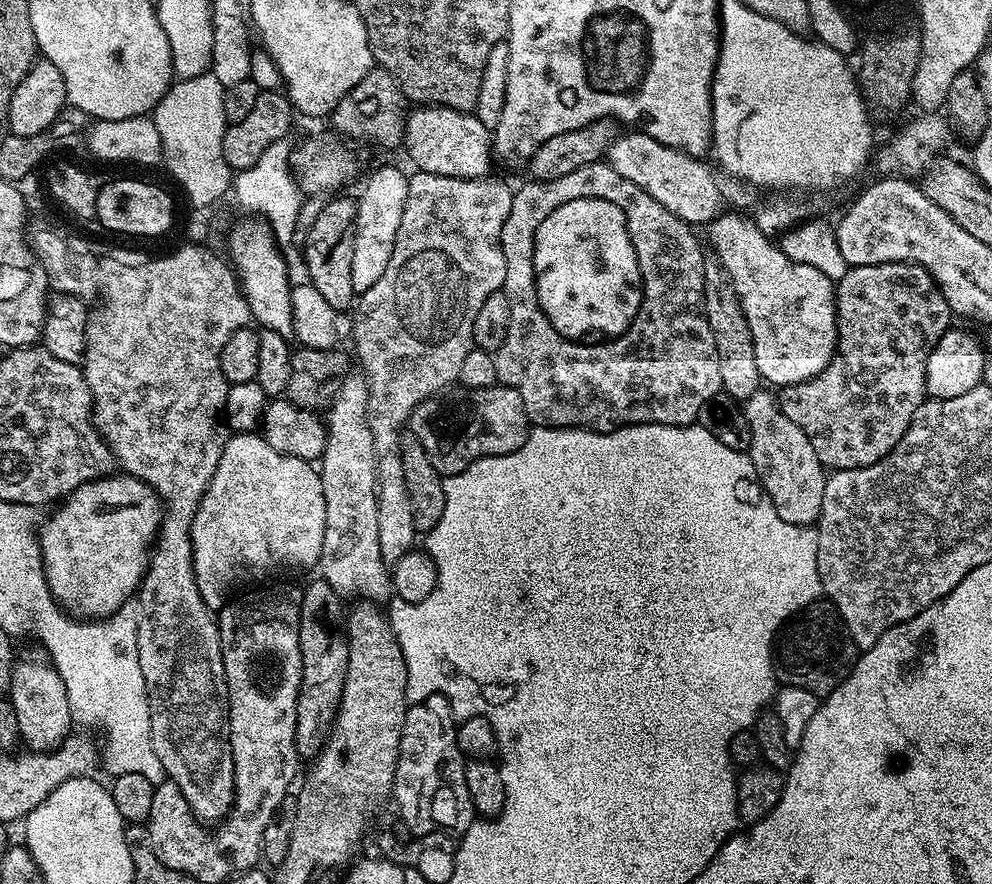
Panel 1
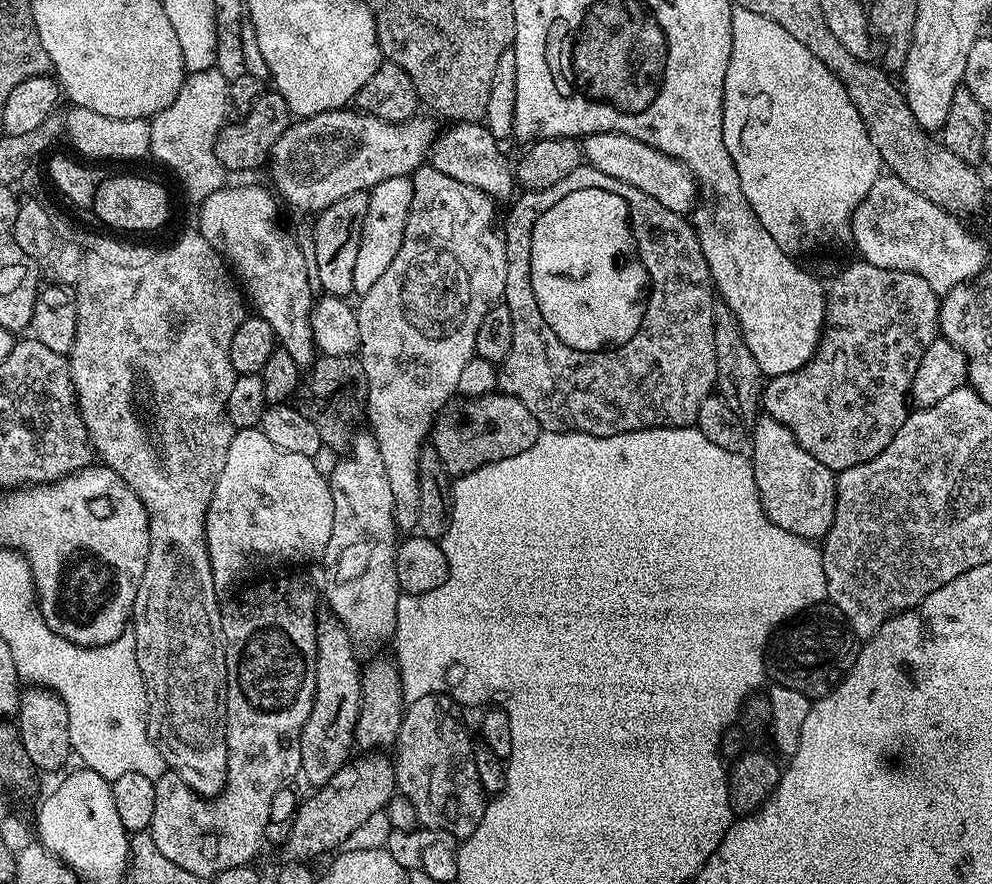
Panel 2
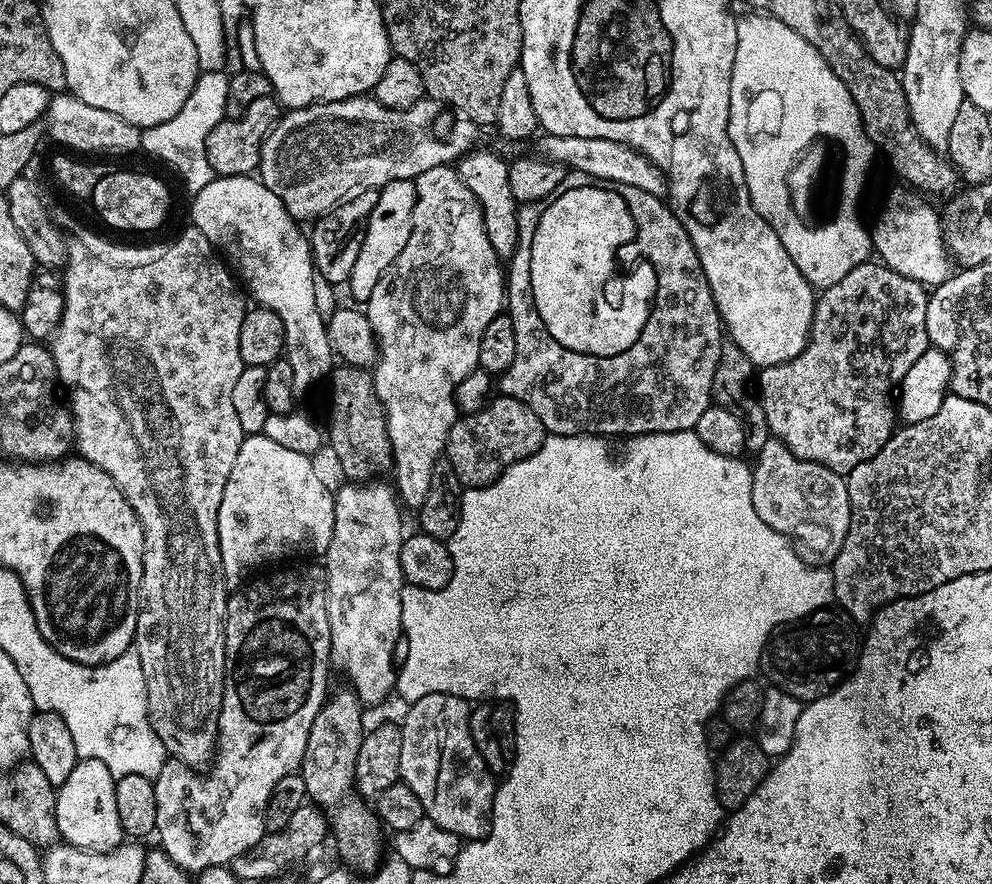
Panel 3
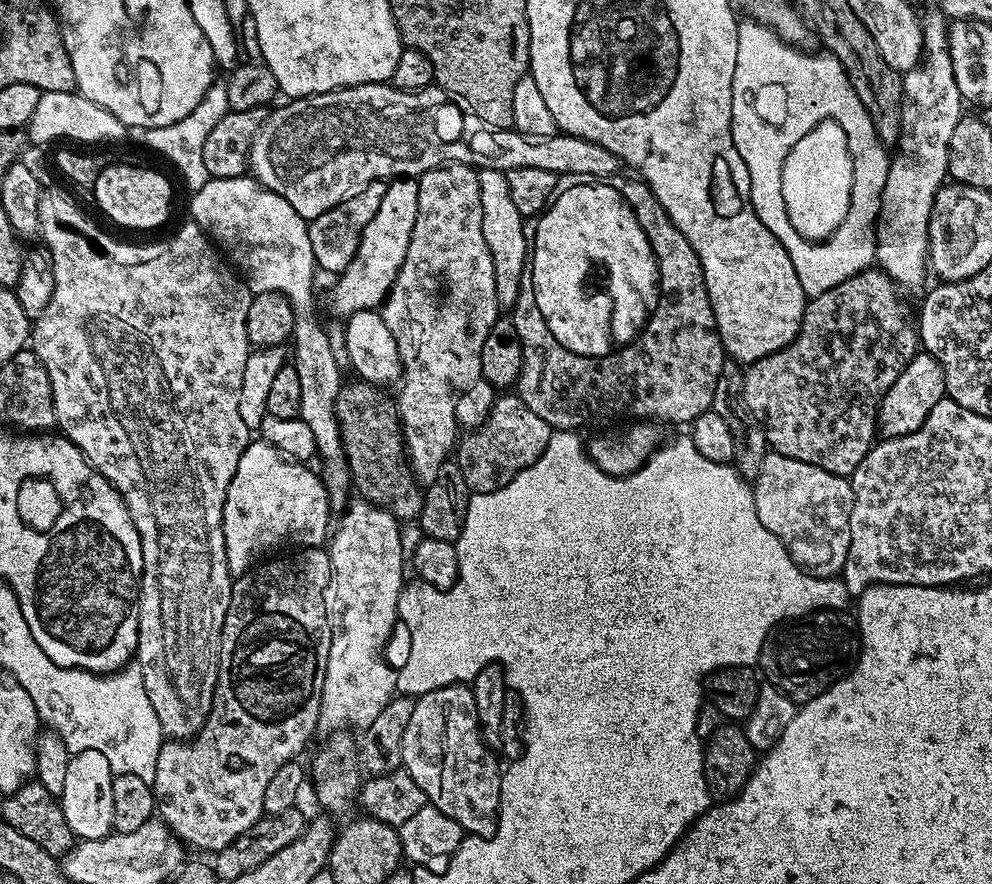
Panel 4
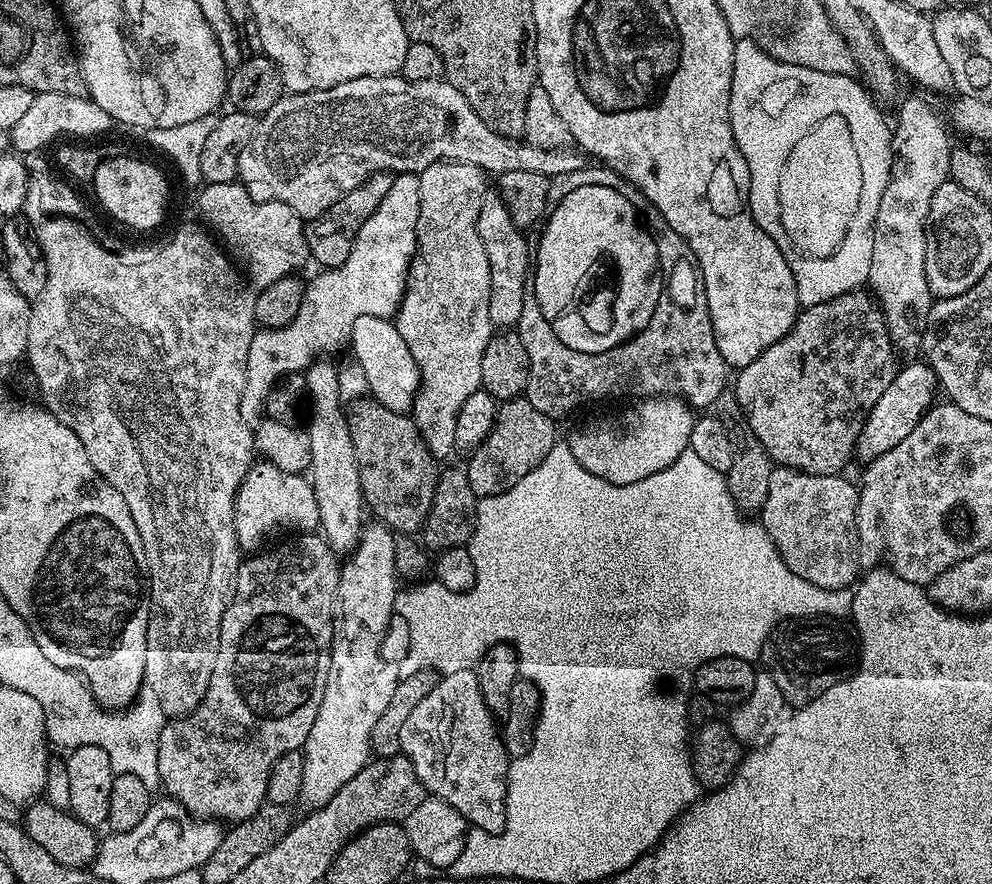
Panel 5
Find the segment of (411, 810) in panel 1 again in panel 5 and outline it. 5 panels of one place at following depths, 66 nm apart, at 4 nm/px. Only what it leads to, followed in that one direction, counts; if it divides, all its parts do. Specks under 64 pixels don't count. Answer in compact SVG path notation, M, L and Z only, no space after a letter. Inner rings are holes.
M463 668L454 674L440 676L437 679L434 690L430 690L430 694L426 694L426 698L422 698L422 702L418 702L418 706L414 706L414 710L410 710L410 715L408 715L406 723L402 726L400 751L403 755L407 756L410 763L414 766L418 778L424 784L425 793L437 796L442 802L450 802L450 806L454 806L454 810L458 810L458 814L462 814L462 818L466 818L471 827L481 828L493 834L500 832L504 828L504 823L506 822L506 794L508 793L508 765L510 757L504 747L497 717L492 715L492 711L486 706L486 702L482 702L482 690L478 690L478 678L473 669Z

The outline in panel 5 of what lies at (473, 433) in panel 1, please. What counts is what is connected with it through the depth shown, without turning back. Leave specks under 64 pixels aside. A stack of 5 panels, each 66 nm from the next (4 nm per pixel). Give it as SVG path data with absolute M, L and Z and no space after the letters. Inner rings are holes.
M526 398L503 401L490 434L479 446L471 449L469 456L472 457L466 463L470 490L474 490L477 498L510 490L526 474L530 474L530 470L534 470L534 466L538 466L558 443L556 424L553 417L542 414L542 410L534 410Z

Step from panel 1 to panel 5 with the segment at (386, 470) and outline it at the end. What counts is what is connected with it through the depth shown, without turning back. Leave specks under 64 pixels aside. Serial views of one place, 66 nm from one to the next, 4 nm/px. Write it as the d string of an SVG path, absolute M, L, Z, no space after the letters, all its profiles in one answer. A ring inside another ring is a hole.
M442 159L426 166L426 170L418 175L420 205L416 253L408 267L408 281L404 284L404 297L394 323L420 371L420 389L416 392L410 415L429 452L433 457L441 458L457 451L454 426L458 410L462 410L462 402L466 402L470 394L481 391L482 353L494 331L490 322L490 262L486 262L486 246L482 246L482 238L478 238L478 210L482 210L486 173L472 164Z

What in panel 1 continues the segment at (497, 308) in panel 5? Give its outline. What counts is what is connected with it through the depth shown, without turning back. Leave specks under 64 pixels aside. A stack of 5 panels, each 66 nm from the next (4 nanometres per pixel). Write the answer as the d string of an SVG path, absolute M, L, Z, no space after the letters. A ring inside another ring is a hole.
M416 106L407 113L402 148L408 151L409 158L421 172L479 180L487 177L494 165L492 137L490 129L472 112L439 106Z

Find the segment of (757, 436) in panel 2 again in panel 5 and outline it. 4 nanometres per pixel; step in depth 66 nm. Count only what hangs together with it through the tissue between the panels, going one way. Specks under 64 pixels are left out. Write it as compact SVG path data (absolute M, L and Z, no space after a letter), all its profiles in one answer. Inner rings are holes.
M773 467L768 479L766 502L758 513L759 523L764 525L766 534L774 542L780 556L806 582L823 588L846 588L855 585L858 580L858 541L856 539L856 511L860 494L855 483L843 480L843 475L819 476L809 472L800 472L797 468Z

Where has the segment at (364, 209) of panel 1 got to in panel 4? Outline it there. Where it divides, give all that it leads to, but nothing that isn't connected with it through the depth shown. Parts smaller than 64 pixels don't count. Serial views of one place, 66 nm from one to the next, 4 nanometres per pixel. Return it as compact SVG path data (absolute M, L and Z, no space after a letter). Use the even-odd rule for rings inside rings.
M412 178L393 179L388 184L386 194L382 194L382 206L378 206L374 218L370 218L370 223L366 226L363 237L358 242L356 256L350 262L350 266L346 266L346 270L335 277L336 285L333 286L332 293L328 296L334 315L347 318L356 312L376 310L383 305L404 261L404 248L410 246L410 234L414 234L414 218L418 218L417 181Z

